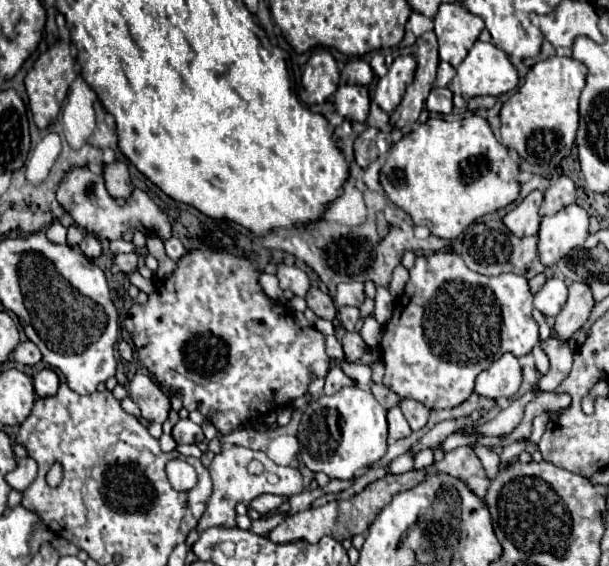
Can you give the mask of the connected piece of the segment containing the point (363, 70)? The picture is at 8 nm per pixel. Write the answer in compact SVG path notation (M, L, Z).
M352 59L344 65L340 79L348 85L370 85L374 79L374 71L364 59Z

